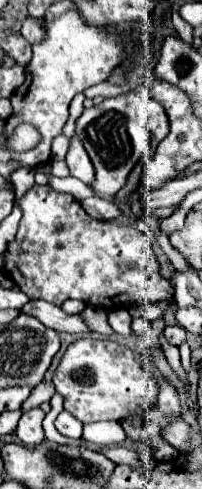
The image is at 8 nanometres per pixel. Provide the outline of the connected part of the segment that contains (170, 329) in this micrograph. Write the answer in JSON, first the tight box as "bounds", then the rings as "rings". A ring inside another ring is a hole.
{"bounds":[165,326,185,346],"rings":[[[167,326],[165,328],[165,336],[167,336],[167,340],[171,342],[171,344],[175,344],[175,346],[179,346],[183,340],[185,340],[185,328],[181,328],[181,326]]]}

